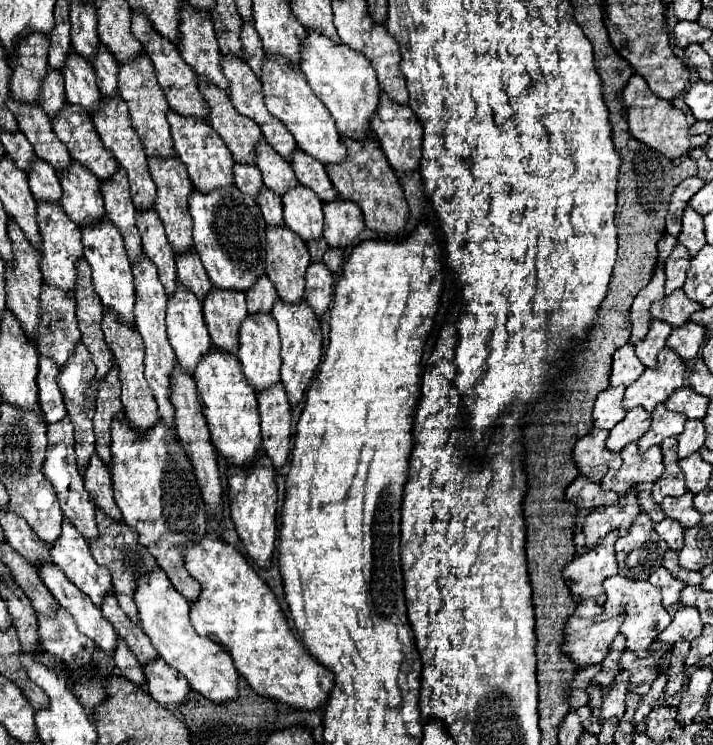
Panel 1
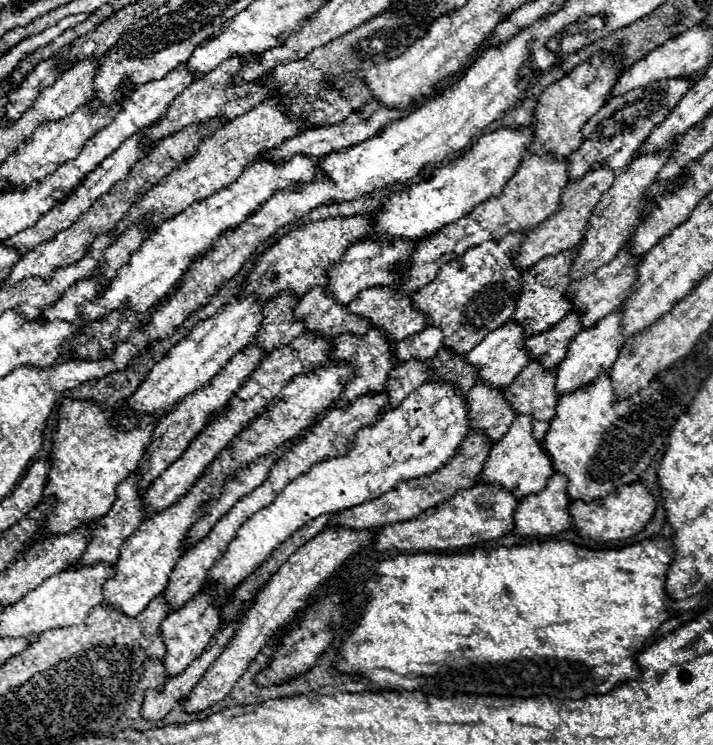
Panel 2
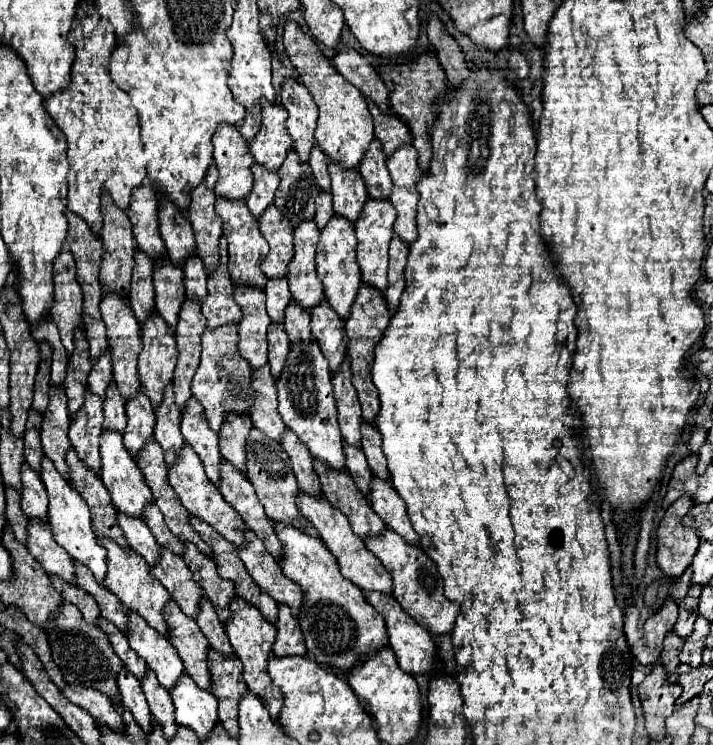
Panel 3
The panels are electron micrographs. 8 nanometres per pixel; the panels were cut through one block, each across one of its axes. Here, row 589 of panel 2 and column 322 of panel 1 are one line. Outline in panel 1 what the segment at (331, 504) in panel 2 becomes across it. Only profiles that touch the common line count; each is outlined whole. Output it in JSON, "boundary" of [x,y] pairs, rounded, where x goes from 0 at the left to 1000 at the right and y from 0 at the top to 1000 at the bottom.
{"boundary":[[[418,247],[412,255],[396,263],[398,298],[426,325],[446,322],[454,311],[452,268],[429,250]]]}

